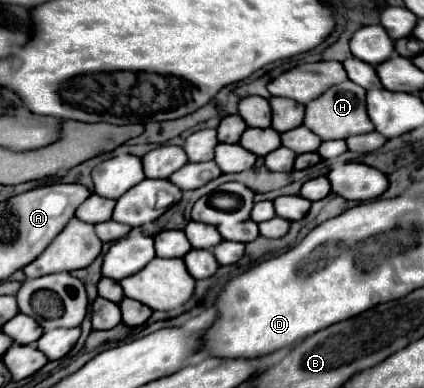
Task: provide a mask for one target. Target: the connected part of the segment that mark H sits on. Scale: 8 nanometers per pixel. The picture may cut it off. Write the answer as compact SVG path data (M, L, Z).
M346 80L342 84L332 86L330 90L326 90L322 96L318 96L316 100L312 100L310 104L306 104L306 118L304 124L318 134L322 140L338 140L338 138L348 138L352 134L332 134L332 132L372 132L374 124L370 122L368 114L366 114L366 90L360 88L358 84Z

